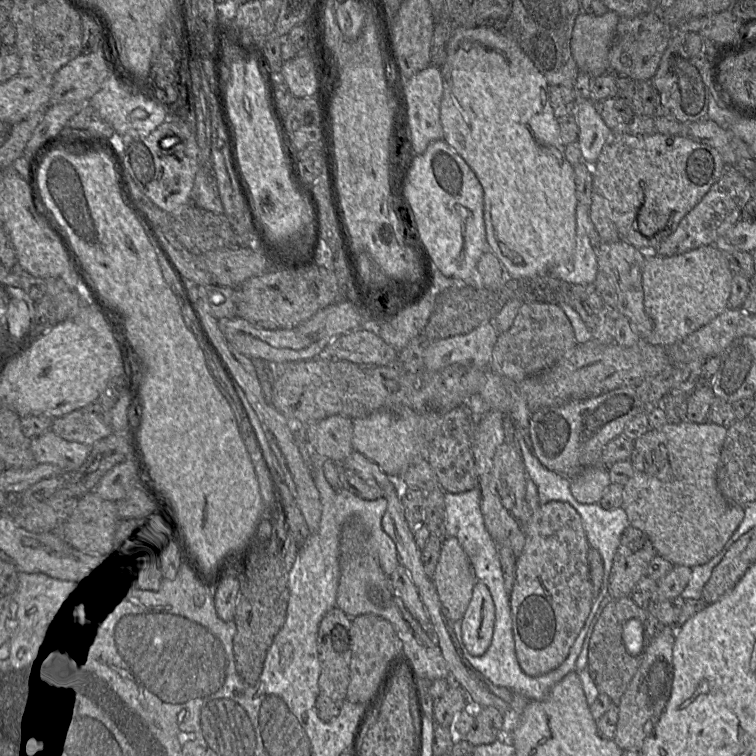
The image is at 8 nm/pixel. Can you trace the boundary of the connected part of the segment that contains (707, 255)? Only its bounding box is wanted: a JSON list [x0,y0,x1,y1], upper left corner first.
[642,245,733,347]

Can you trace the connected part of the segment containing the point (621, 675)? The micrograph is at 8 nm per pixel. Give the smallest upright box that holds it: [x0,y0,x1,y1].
[587,597,650,704]

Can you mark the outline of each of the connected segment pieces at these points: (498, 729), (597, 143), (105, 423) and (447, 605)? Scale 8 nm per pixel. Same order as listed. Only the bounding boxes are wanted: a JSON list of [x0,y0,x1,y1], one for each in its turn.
[[466,707,504,745],[574,101,613,167],[51,401,114,447],[432,536,477,623]]

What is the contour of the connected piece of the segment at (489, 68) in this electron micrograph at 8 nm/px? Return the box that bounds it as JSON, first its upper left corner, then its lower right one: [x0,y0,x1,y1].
[440,25,578,279]

